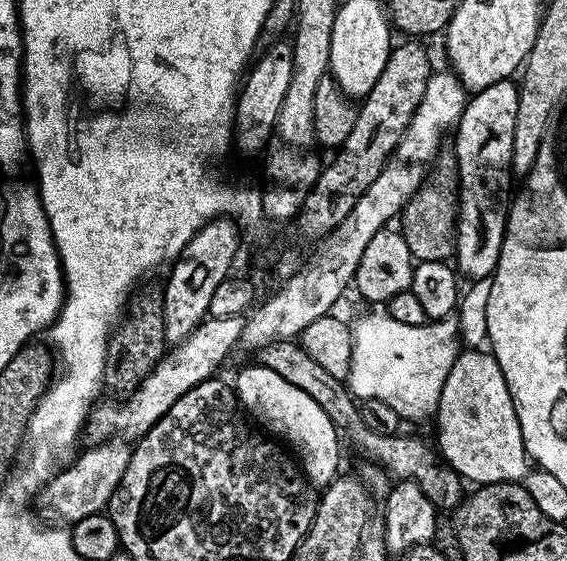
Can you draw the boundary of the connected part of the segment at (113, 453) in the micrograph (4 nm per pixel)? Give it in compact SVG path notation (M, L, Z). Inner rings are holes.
M116 438L91 446L84 456L76 460L72 468L67 468L64 472L56 471L43 485L41 497L47 503L48 510L56 512L64 520L60 520L64 525L70 526L89 514L103 512L110 505L131 457L131 448L123 444L126 443Z

